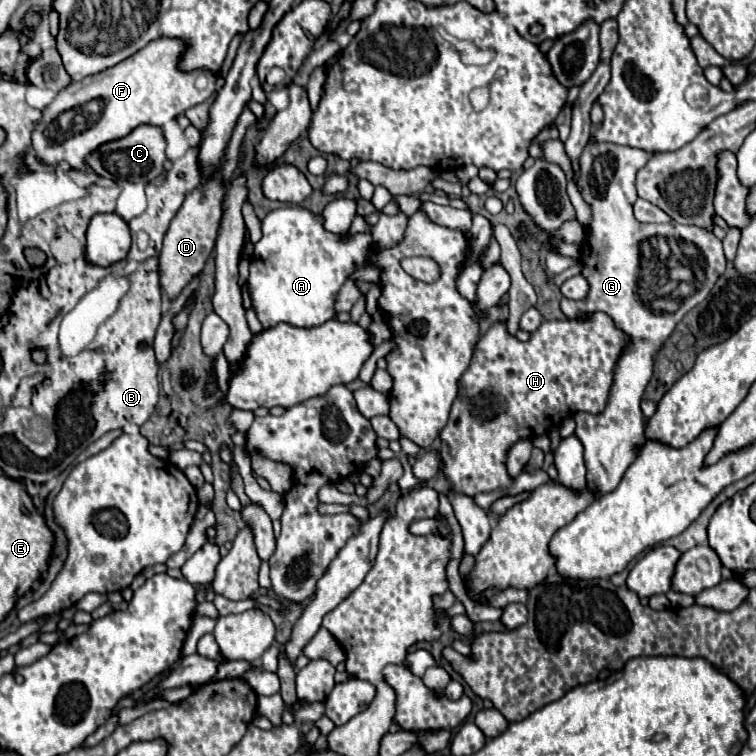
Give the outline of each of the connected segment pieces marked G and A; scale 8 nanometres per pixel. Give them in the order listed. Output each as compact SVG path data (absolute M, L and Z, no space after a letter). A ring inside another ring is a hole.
M596 143L584 149L580 157L580 185L582 197L590 205L592 211L592 225L582 243L582 275L590 283L590 293L586 301L562 301L562 313L566 317L582 315L584 311L602 311L612 317L614 325L628 337L626 345L618 357L614 369L614 383L610 387L608 403L602 413L576 413L576 435L584 443L584 461L588 467L586 479L596 479L600 483L600 495L612 491L624 471L632 465L632 461L640 455L644 445L644 415L640 411L642 393L652 377L652 365L656 353L662 349L666 339L674 333L676 325L682 317L696 307L700 301L706 299L710 289L714 287L716 279L726 269L726 257L722 249L722 241L708 229L700 229L696 225L680 225L676 221L660 223L660 225L644 225L634 219L633 204L638 199L635 179L636 171L644 167L654 153L644 149L630 149L626 145L616 143ZM650 237L674 237L694 243L704 261L704 279L694 293L686 297L672 297L668 295L654 295L656 291L640 291L638 287L638 273L640 273L640 247L642 241Z
M282 207L270 211L262 221L262 239L254 245L254 259L250 263L248 277L252 305L256 307L262 327L272 327L282 321L294 327L312 327L328 319L336 319L332 307L336 291L340 291L340 287L354 269L366 265L370 249L372 249L370 233L358 233L352 241L342 243L340 235L334 235L323 228L320 215L315 216L300 207Z

